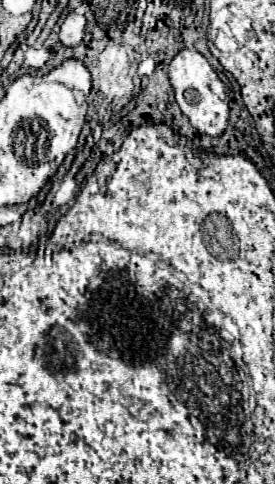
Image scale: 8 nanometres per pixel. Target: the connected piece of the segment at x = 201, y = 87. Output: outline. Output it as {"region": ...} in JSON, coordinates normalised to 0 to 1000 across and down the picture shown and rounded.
{"region":[[[655,103],[633,124],[618,128],[618,169],[640,194],[640,211],[662,223],[662,231],[684,240],[691,256],[756,281],[800,281],[822,269],[829,256],[829,207],[822,207],[822,182],[764,128],[713,103]]]}

